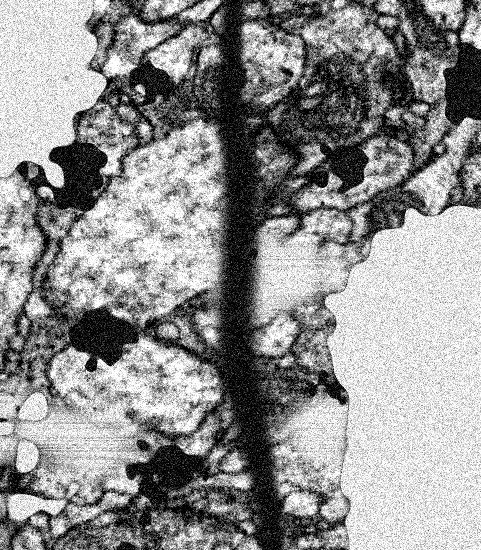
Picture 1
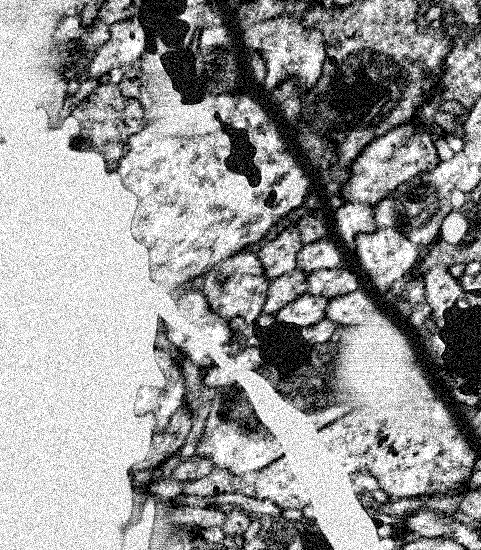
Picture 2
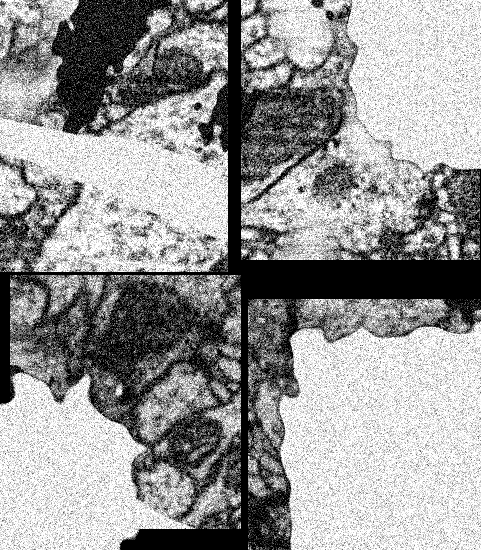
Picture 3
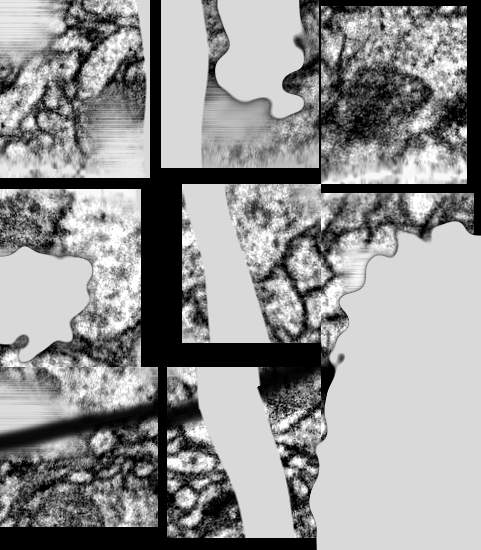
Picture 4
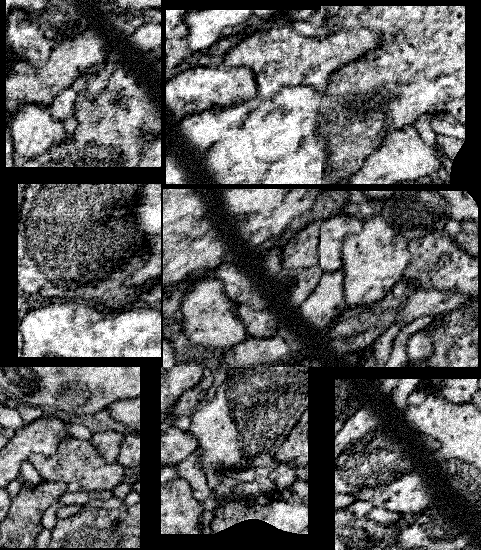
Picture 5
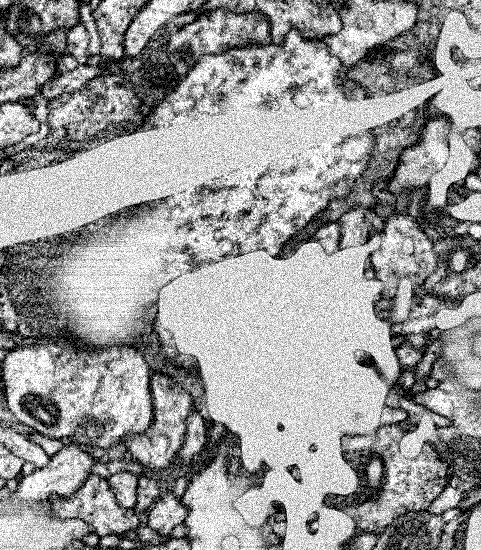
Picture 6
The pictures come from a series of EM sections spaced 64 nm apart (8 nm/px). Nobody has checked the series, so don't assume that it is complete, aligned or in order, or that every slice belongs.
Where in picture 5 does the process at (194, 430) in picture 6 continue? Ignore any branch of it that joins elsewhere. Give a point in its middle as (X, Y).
(188, 402)

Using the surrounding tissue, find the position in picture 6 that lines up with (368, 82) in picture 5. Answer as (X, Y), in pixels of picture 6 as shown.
(396, 60)

